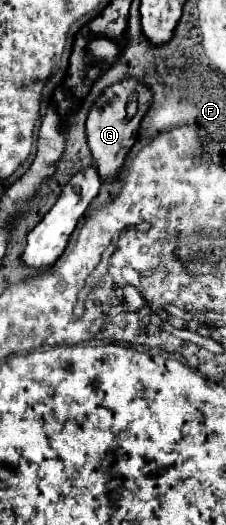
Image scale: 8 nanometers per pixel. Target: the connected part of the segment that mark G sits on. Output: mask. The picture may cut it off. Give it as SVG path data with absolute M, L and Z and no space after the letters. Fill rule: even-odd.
M124 80L124 82L118 82L114 86L106 88L104 94L94 102L94 106L88 114L88 120L86 120L86 136L88 136L88 146L90 146L90 152L94 158L94 166L100 174L102 182L114 180L118 176L118 172L122 170L124 158L136 142L138 126L150 106L150 100L152 100L152 92L146 86L142 86L136 80ZM134 92L138 94L138 112L132 120L126 120L126 106L128 106L128 100Z

